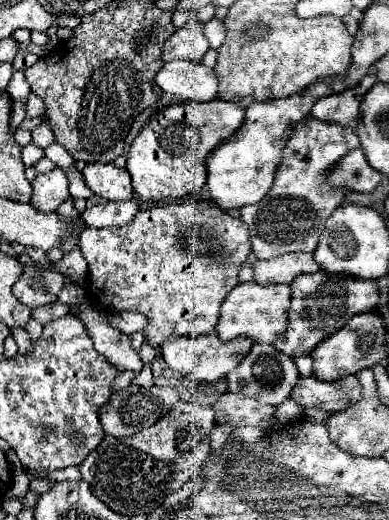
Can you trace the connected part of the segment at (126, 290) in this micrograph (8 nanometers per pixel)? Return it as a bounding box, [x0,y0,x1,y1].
[79,198,251,348]

